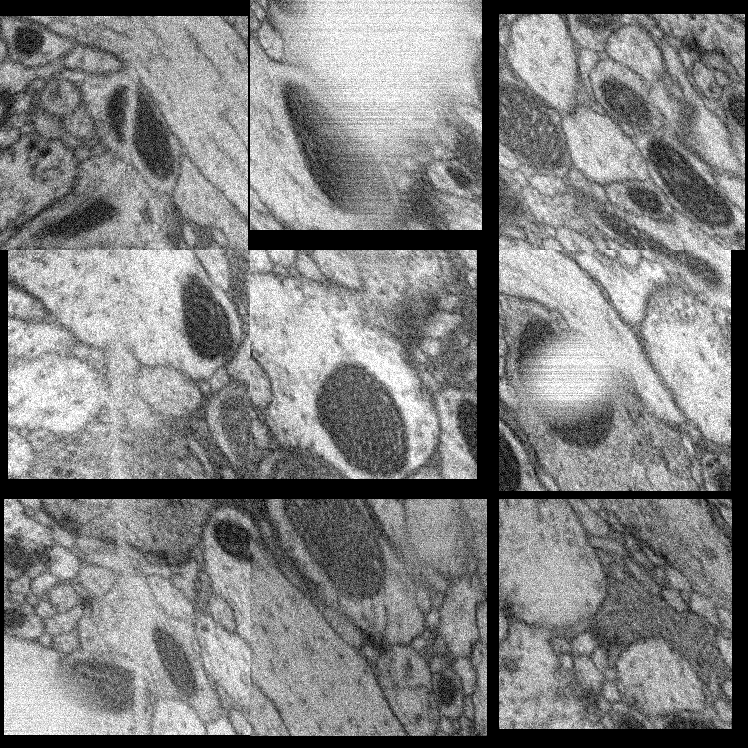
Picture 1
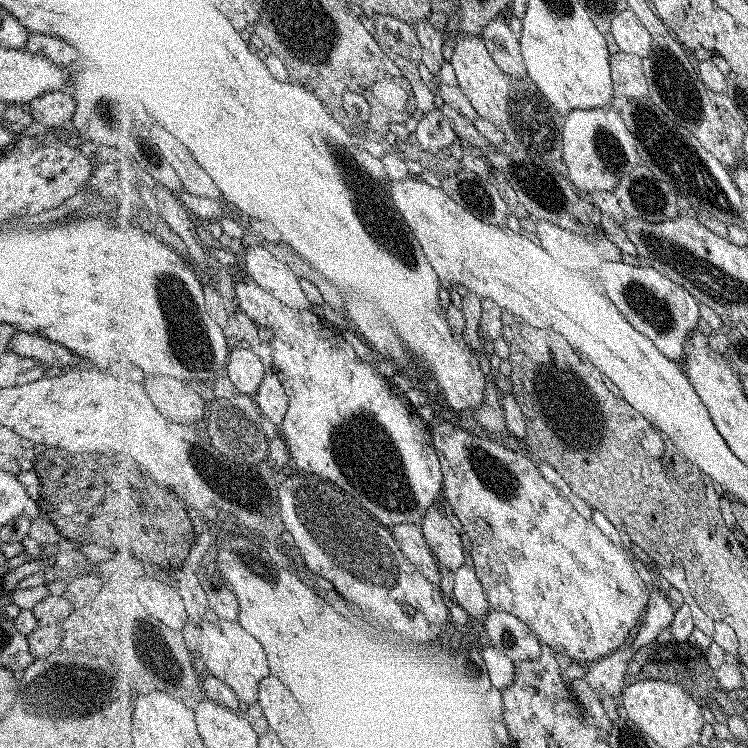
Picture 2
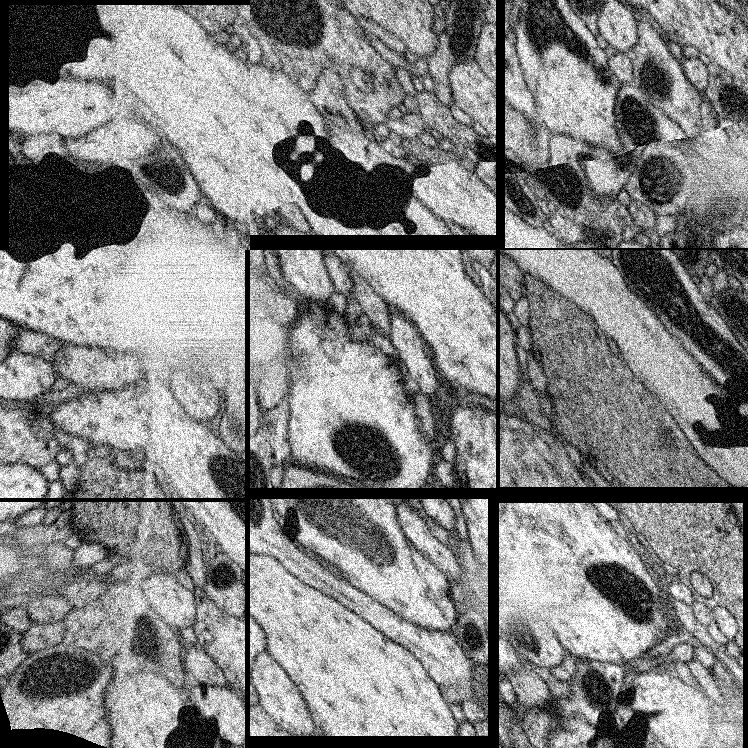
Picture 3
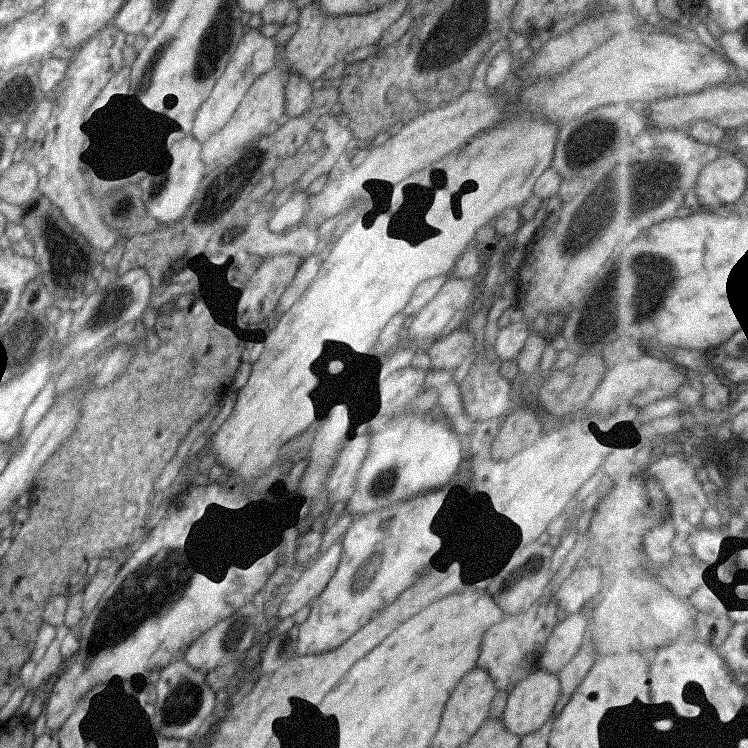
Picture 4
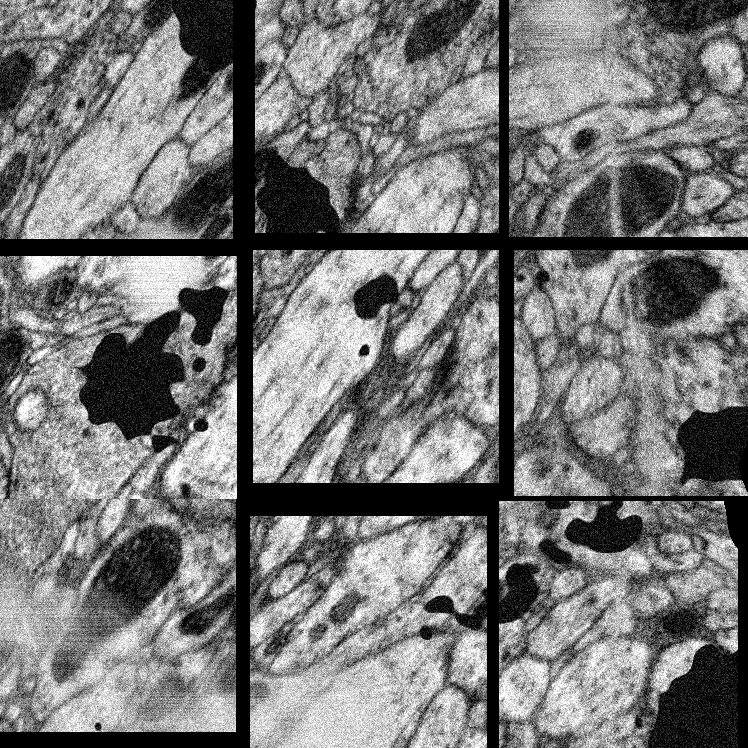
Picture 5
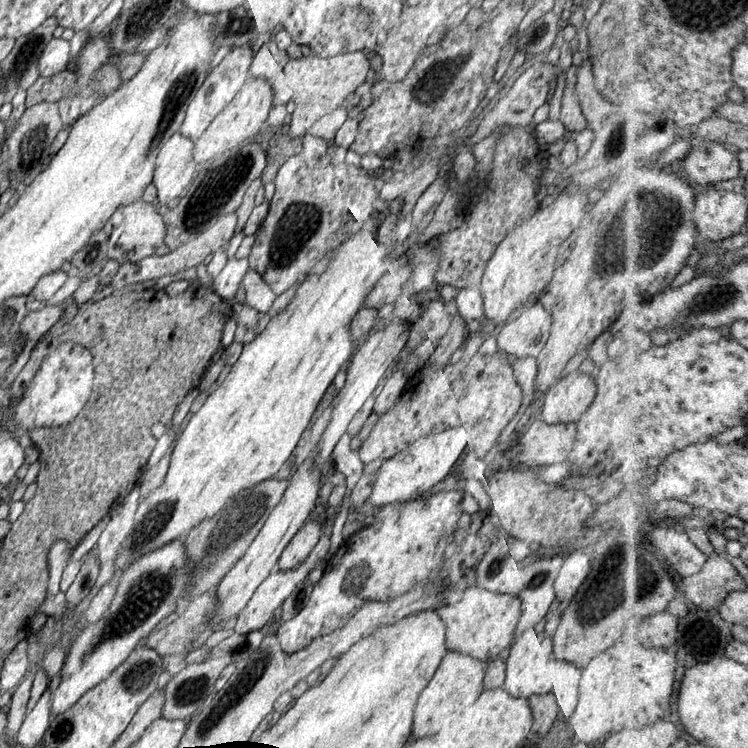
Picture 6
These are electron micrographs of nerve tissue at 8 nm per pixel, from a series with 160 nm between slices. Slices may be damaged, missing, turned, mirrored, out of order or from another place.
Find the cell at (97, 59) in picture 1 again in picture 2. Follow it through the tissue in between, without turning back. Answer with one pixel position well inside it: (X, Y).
(59, 52)

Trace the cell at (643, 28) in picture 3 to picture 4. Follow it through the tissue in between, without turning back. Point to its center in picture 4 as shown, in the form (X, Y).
(53, 151)

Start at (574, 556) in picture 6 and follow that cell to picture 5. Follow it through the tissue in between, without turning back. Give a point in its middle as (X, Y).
(570, 579)

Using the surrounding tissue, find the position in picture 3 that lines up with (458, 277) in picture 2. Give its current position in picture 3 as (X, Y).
(483, 256)

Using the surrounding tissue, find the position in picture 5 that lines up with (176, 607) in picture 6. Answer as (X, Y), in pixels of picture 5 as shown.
(162, 610)

